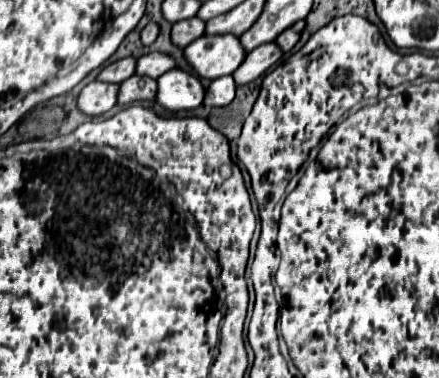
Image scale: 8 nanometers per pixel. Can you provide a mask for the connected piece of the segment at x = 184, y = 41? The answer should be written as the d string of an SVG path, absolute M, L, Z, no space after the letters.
M199 18L181 20L181 22L175 22L171 28L171 42L179 48L185 48L187 44L203 36L203 32L205 32L205 22L201 22Z

